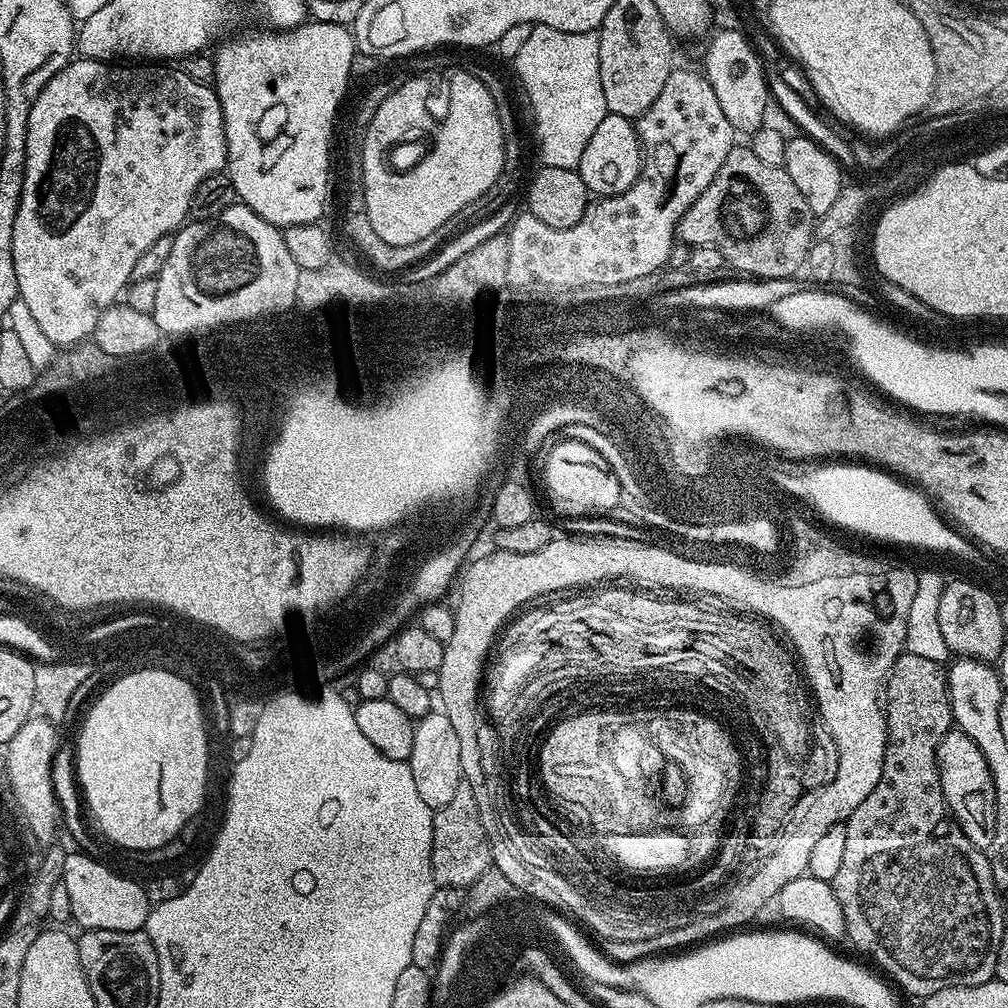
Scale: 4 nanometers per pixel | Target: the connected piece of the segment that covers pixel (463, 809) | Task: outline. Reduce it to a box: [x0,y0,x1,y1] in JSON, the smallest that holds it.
[432,782,493,890]

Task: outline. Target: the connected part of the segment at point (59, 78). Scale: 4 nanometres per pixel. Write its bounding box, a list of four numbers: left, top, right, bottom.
[12,58,228,346]

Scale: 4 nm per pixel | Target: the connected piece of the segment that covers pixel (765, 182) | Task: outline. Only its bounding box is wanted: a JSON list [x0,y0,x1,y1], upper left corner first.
[678,147,814,281]

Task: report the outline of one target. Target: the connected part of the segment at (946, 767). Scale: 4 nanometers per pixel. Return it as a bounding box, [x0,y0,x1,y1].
[936,730,994,850]

